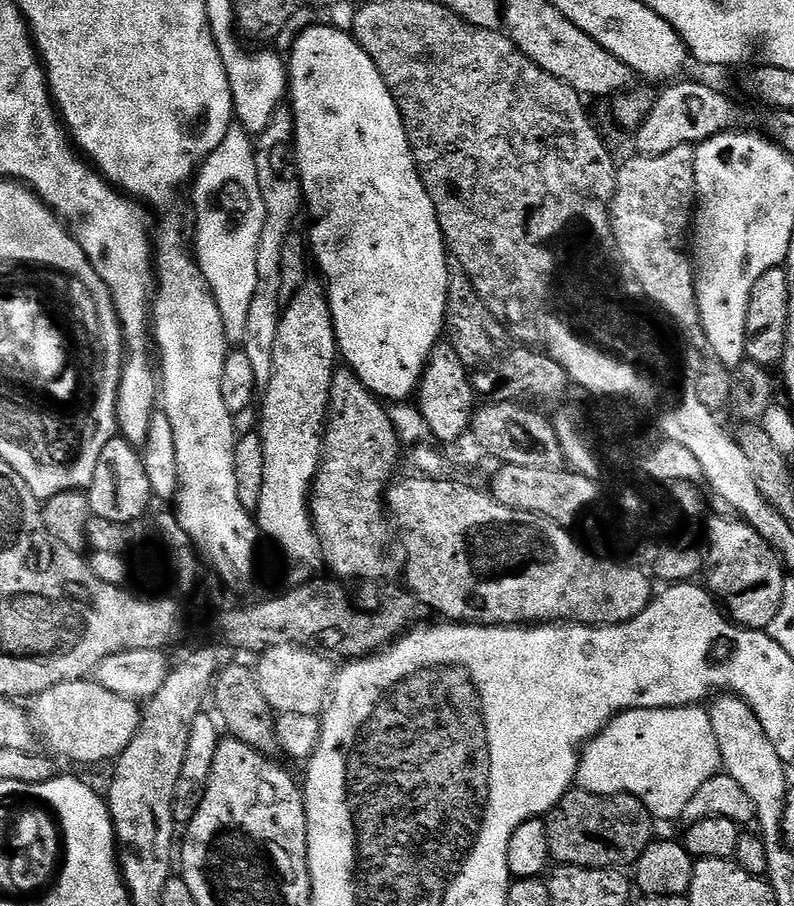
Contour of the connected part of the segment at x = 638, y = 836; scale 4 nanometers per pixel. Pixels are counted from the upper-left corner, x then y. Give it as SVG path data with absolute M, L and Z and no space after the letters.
M569 790L567 794L563 796L556 804L556 807L548 813L546 817L546 823L548 826L548 841L550 842L550 854L552 860L557 865L561 864L573 864L579 868L614 868L617 870L624 870L628 867L635 865L636 859L646 851L649 844L654 839L654 833L652 833L652 827L654 827L654 821L650 813L646 810L646 806L638 798L629 796L628 793L623 792L622 794L614 794L613 796L599 796L593 792L586 792L583 790Z

